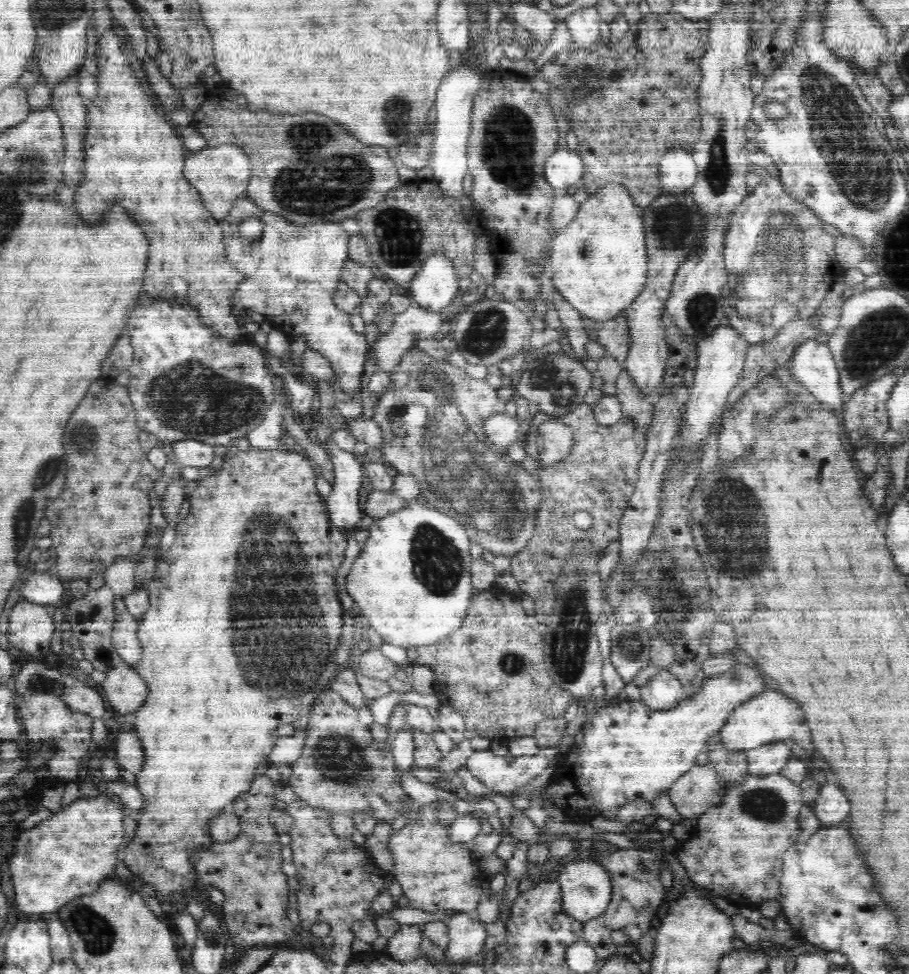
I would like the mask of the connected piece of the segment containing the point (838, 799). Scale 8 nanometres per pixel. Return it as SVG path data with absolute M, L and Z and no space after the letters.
M828 782L821 788L814 806L815 815L821 826L830 826L832 822L842 822L842 818L848 818L850 802L842 794L842 790L834 782Z

